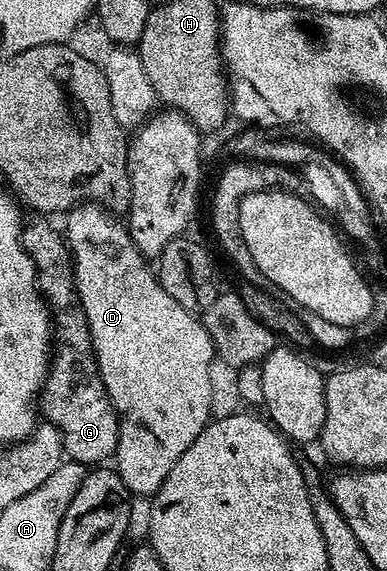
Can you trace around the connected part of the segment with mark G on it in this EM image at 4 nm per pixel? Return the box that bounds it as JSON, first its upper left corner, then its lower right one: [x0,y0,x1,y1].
[22,220,119,467]

